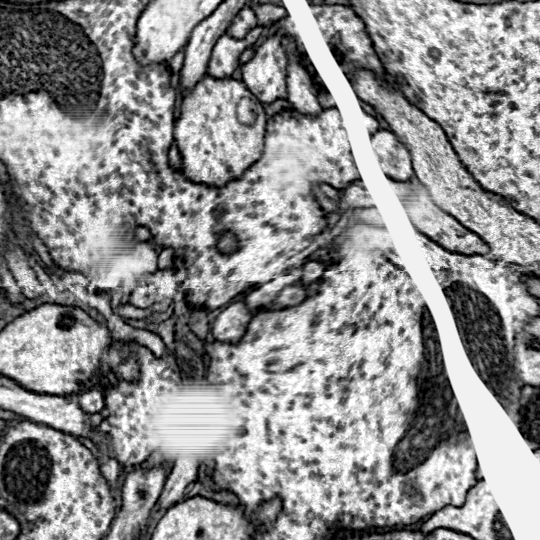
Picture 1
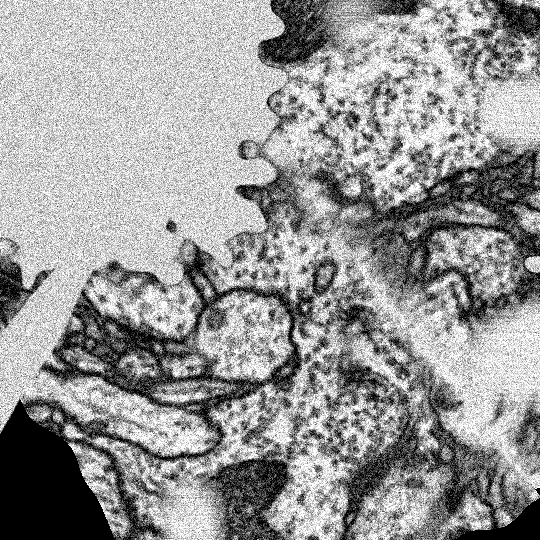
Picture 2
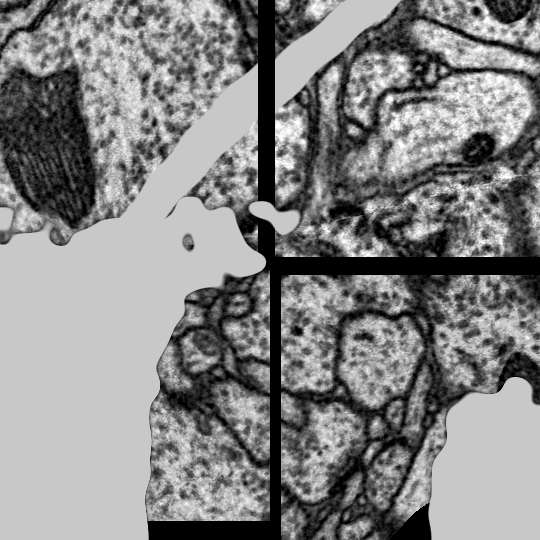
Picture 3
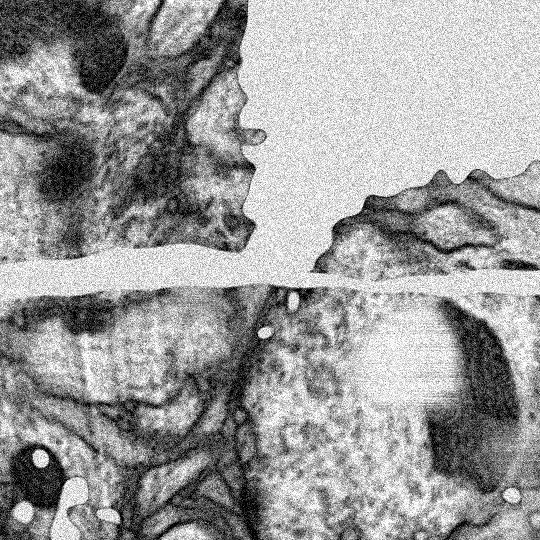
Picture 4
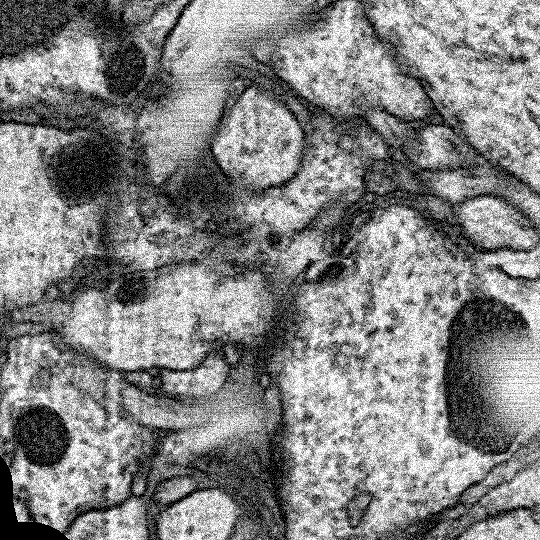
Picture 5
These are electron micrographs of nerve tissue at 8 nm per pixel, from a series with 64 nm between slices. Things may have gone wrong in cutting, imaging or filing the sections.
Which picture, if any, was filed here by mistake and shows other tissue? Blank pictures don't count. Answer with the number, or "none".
none

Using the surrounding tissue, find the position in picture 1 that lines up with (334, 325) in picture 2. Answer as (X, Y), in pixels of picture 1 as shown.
(178, 240)

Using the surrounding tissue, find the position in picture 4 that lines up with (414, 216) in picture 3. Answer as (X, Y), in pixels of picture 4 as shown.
(153, 223)

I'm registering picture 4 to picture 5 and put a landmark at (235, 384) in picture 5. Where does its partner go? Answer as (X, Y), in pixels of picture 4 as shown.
(208, 420)

